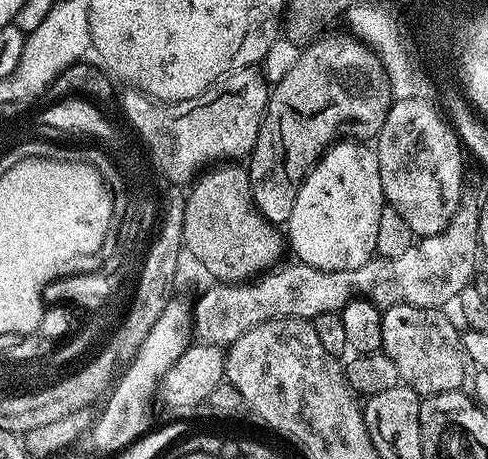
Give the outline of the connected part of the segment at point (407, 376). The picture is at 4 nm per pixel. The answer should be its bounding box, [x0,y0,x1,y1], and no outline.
[382,305,469,395]

